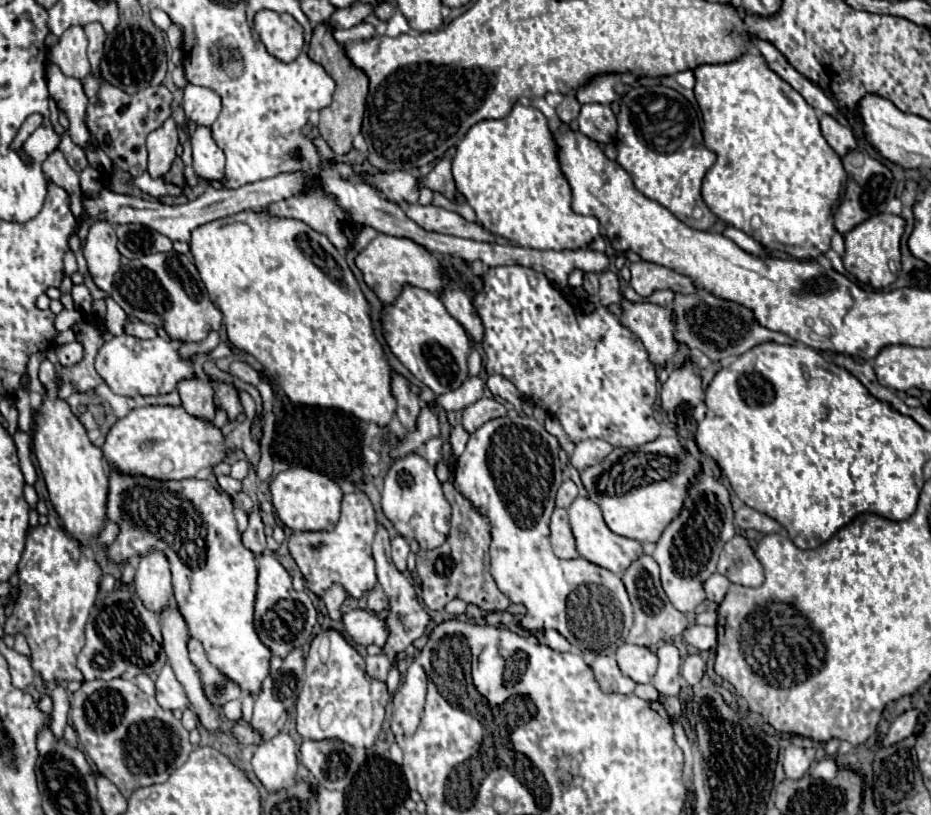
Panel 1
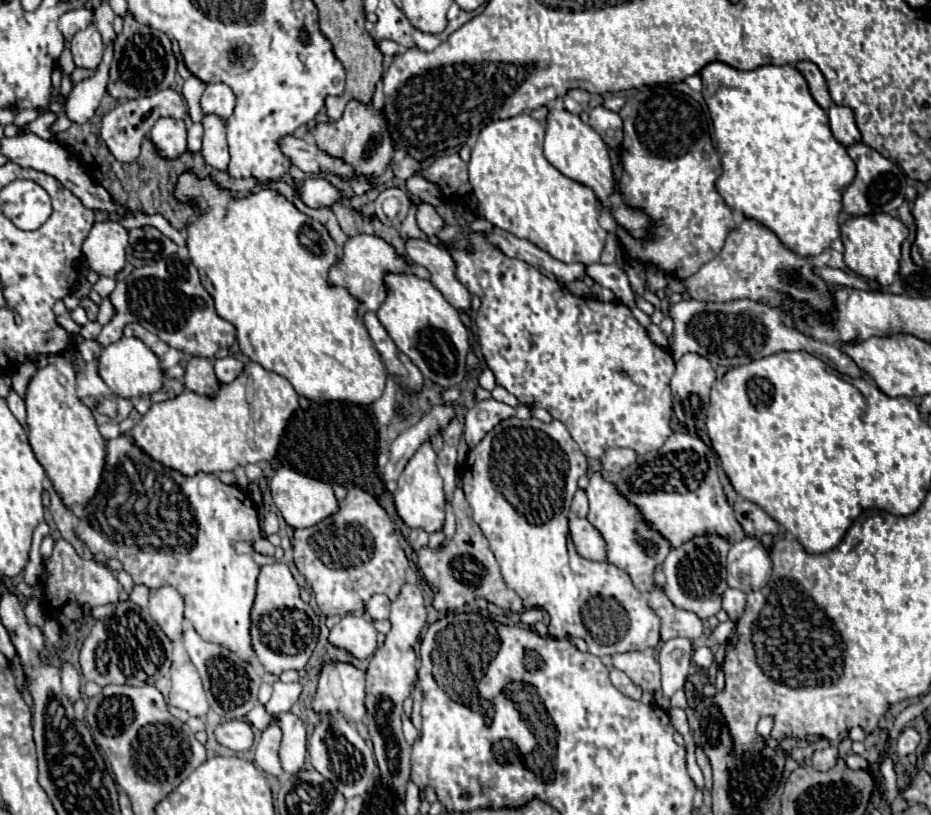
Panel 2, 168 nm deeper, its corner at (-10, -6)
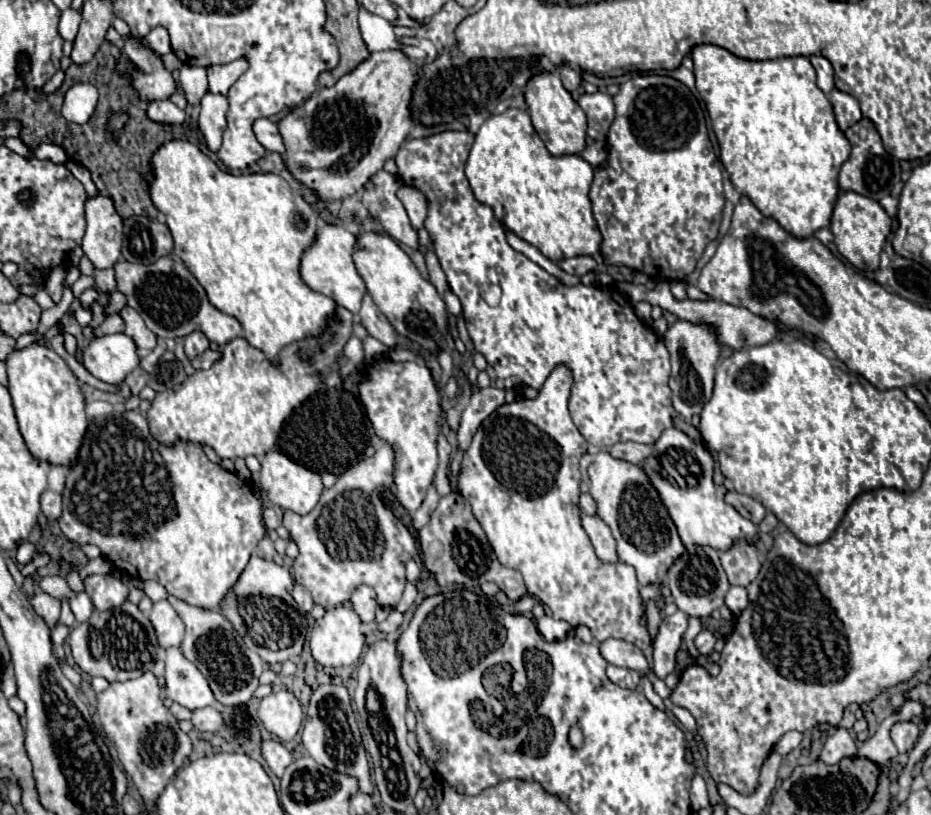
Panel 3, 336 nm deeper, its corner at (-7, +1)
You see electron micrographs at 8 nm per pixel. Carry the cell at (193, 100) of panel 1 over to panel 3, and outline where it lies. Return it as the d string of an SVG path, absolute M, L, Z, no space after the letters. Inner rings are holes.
M236 60L224 66L210 66L208 68L208 92L226 96L230 86L240 78L240 74L248 68L248 62Z

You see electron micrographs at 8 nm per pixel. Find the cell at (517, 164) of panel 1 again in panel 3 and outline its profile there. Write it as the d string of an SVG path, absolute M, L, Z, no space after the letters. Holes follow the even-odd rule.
M508 108L502 114L492 114L490 118L486 118L476 134L470 158L466 162L466 178L474 190L476 200L490 206L498 220L502 220L522 240L536 246L546 258L556 262L560 258L582 254L592 256L600 250L602 234L598 232L590 202L594 168L582 156L550 156L544 142L536 134L526 110Z

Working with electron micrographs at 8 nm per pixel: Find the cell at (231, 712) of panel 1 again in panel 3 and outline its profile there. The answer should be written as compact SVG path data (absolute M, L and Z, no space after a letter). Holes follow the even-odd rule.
M278 690L260 700L258 718L268 732L278 736L282 742L290 742L298 734L304 714L292 692Z

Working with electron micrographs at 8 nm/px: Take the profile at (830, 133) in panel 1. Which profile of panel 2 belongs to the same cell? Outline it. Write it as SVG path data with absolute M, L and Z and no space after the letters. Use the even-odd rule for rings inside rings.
M831 105L829 111L829 123L831 123L831 131L835 135L835 139L839 143L843 143L845 147L853 145L853 143L859 143L861 141L861 133L857 129L857 123L855 123L855 113L853 109L849 107L841 107L841 105Z

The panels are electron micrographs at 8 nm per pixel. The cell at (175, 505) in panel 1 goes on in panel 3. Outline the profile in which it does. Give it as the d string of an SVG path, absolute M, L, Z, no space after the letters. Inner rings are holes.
M112 412L108 416L102 418L94 418L90 422L90 428L86 432L84 444L80 448L80 456L76 466L70 468L68 476L66 476L66 488L64 488L64 516L60 516L58 524L60 530L76 544L96 544L102 554L112 560L112 564L120 570L126 572L130 576L136 576L140 580L156 580L158 584L162 584L168 594L172 594L174 598L190 604L190 606L198 606L204 610L220 610L220 604L224 602L226 594L234 588L234 584L238 582L240 574L244 572L258 540L264 538L266 528L262 522L262 504L260 500L252 494L252 490L246 486L246 482L242 482L234 472L224 470L218 464L212 464L204 450L200 446L192 446L192 442L180 442L180 446L176 448L166 448L160 446L160 442L156 442L152 438L152 434L148 432L148 422L140 412Z

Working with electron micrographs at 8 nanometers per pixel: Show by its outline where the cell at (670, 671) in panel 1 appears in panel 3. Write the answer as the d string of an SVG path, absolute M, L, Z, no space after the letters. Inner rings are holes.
M676 610L672 616L664 616L658 636L654 638L654 674L664 680L676 668L676 652L680 650L682 636L688 628L688 616L682 610Z

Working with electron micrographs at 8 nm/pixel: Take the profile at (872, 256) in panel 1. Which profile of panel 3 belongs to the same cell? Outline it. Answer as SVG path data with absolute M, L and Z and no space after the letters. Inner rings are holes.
M842 192L838 196L830 230L834 234L834 244L836 244L838 252L858 270L876 272L880 268L880 254L882 254L884 242L890 234L890 228L892 228L890 216L872 198L864 198L860 194L852 194L852 192Z

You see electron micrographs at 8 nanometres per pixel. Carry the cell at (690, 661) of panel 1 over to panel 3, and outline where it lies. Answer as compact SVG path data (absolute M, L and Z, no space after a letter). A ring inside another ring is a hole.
M702 630L702 632L696 636L696 640L694 640L698 652L704 654L704 656L708 656L708 654L714 650L714 642L716 642L716 638L714 638L714 634L708 632L708 630Z

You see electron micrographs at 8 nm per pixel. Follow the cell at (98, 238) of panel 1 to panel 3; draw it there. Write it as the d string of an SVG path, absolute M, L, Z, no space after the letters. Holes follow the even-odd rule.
M106 196L86 202L86 234L82 250L96 268L110 268L120 260L122 218Z

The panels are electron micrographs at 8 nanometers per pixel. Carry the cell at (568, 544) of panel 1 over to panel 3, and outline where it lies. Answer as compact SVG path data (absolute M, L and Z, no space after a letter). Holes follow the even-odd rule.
M582 514L582 528L586 530L596 556L602 562L616 562L616 542L612 538L612 532L598 516L586 516Z

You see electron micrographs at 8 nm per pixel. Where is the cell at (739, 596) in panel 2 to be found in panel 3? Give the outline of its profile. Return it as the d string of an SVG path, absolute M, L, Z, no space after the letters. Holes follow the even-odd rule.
M730 586L728 594L726 594L726 606L732 610L734 616L738 616L748 606L746 588L742 588L742 586Z

